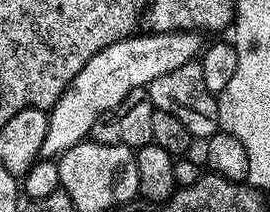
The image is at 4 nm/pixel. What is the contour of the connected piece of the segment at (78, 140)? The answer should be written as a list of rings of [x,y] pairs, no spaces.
[[[150,32],[146,36],[138,35],[131,34],[100,50],[88,58],[84,70],[72,78],[64,94],[49,109],[50,121],[48,134],[44,134],[43,157],[57,158],[72,150],[72,146],[81,144],[93,133],[96,121],[112,110],[112,106],[124,102],[132,90],[146,88],[171,70],[180,70],[180,66],[195,63],[204,51],[203,37],[196,32]]]

